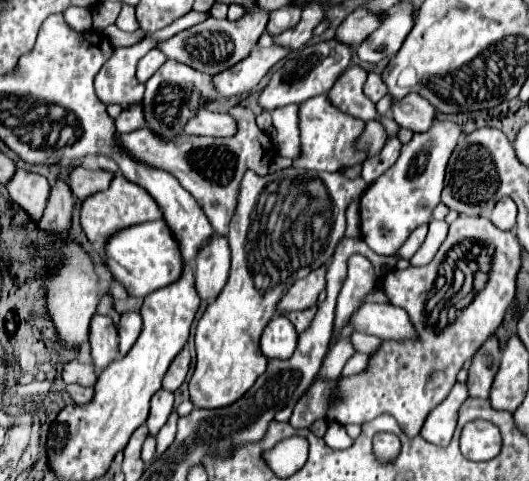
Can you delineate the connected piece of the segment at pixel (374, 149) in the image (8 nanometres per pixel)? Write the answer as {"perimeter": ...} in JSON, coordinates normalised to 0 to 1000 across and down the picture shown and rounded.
{"perimeter":[[[703,252],[703,256],[692,256],[692,272],[688,272],[688,289],[681,289],[681,306],[696,306],[696,326],[703,326],[726,306],[730,289],[733,289],[733,277],[726,260],[715,252]]]}

